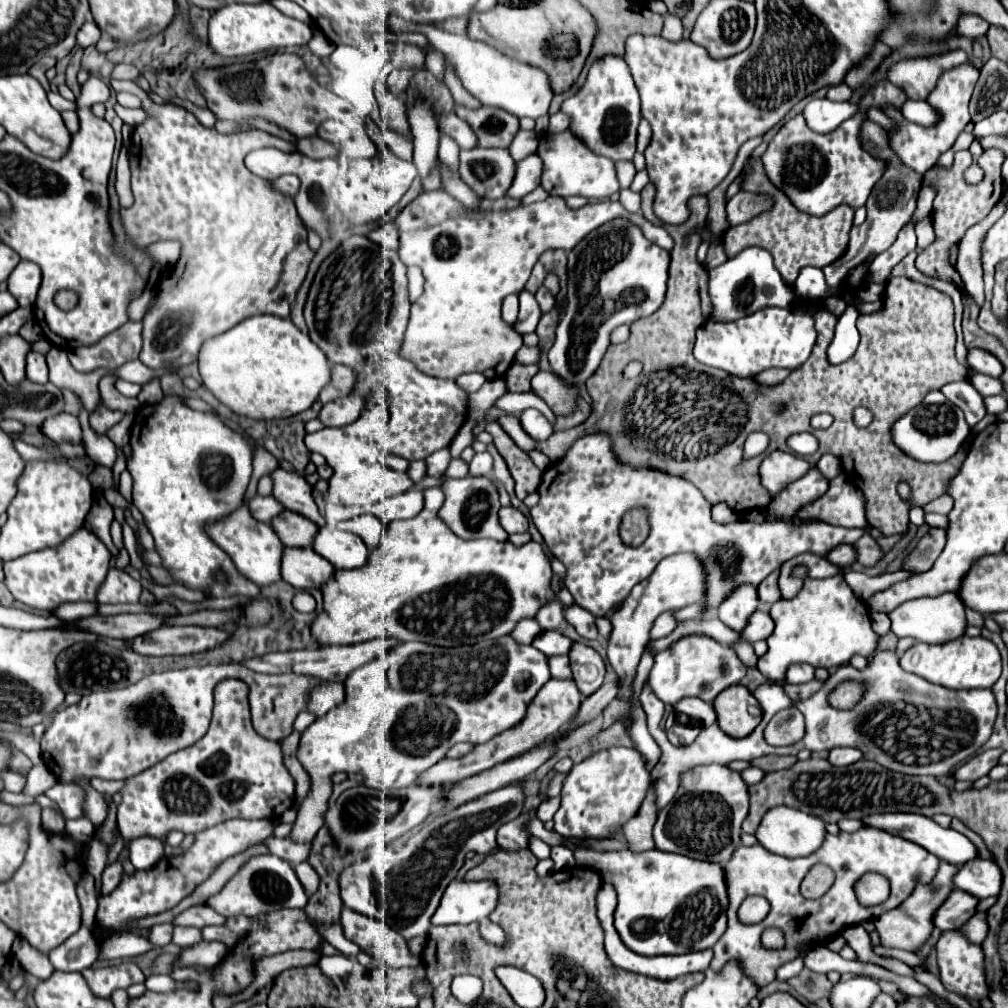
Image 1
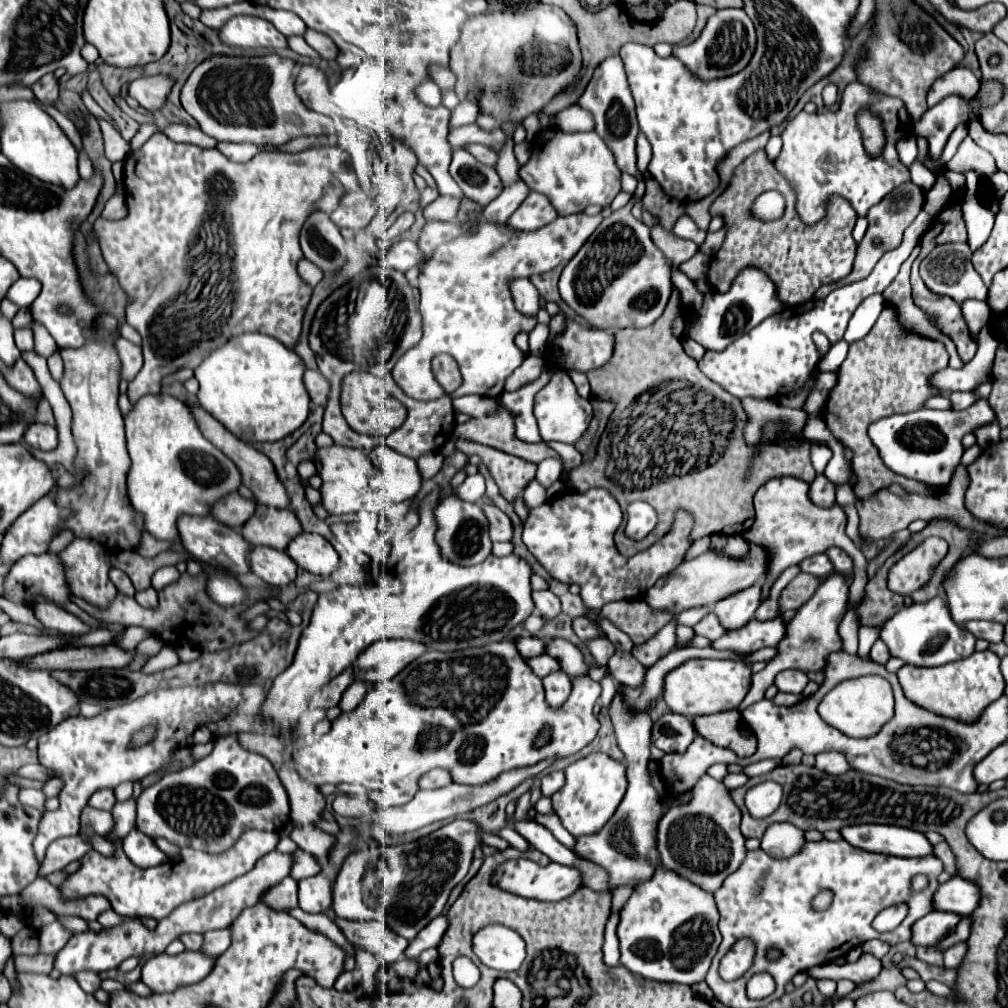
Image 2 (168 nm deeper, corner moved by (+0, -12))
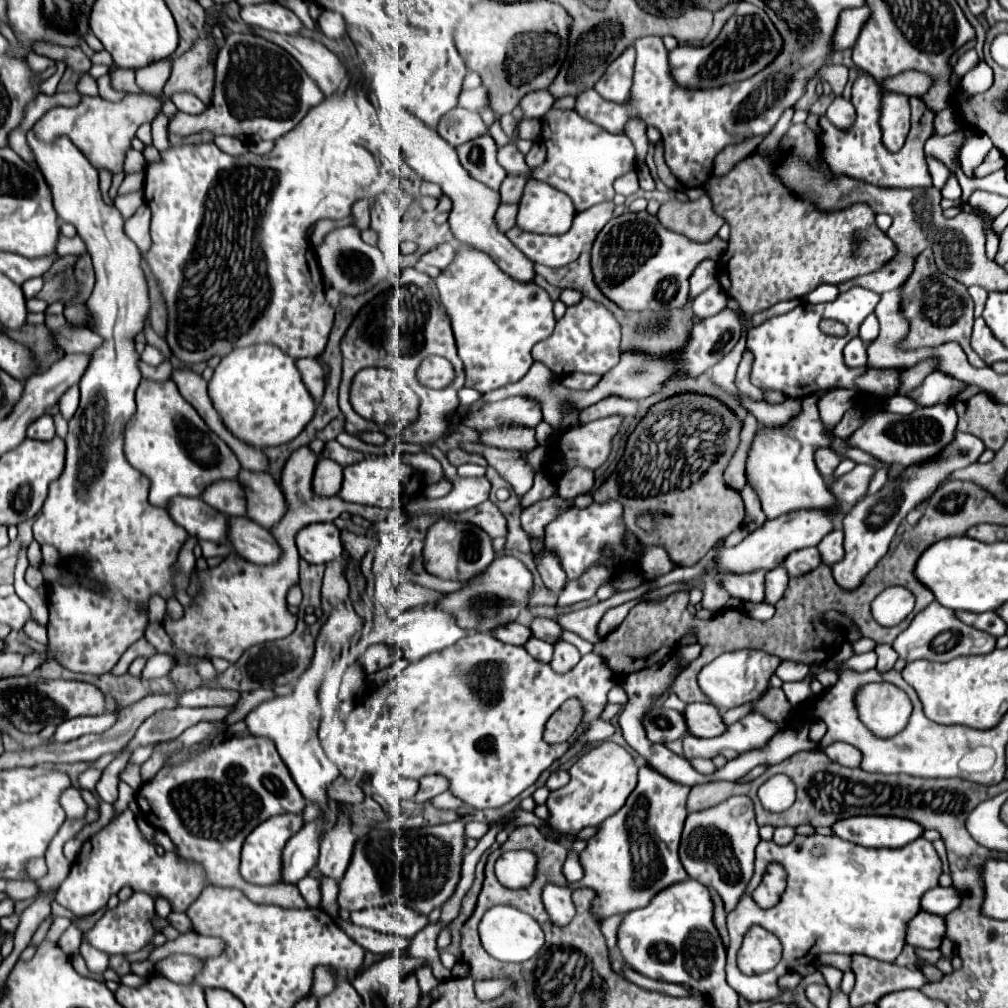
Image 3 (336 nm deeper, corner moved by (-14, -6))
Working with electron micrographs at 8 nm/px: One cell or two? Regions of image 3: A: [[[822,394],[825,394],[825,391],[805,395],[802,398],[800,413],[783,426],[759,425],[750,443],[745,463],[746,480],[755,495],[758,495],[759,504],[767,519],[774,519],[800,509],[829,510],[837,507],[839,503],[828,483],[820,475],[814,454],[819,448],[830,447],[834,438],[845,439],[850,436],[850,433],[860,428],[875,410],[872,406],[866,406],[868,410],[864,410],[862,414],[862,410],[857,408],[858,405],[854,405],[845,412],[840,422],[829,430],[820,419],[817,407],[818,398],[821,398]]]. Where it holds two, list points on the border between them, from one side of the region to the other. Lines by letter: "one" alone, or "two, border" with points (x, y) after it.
A: one

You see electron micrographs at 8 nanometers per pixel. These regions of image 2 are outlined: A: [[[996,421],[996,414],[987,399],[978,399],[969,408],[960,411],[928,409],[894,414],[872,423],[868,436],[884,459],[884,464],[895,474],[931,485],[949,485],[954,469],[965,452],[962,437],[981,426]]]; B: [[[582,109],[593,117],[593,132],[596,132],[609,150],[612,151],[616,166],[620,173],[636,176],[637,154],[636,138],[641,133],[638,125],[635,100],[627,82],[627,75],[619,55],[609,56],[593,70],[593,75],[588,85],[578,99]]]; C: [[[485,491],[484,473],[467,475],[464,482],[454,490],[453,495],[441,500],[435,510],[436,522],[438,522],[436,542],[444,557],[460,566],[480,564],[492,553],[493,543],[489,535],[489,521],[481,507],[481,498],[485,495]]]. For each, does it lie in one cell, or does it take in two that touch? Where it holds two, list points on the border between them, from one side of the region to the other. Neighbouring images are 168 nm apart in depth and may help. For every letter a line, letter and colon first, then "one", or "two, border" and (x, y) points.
A: one
B: one
C: two, border (452, 495), (458, 496), (465, 501), (480, 502)

